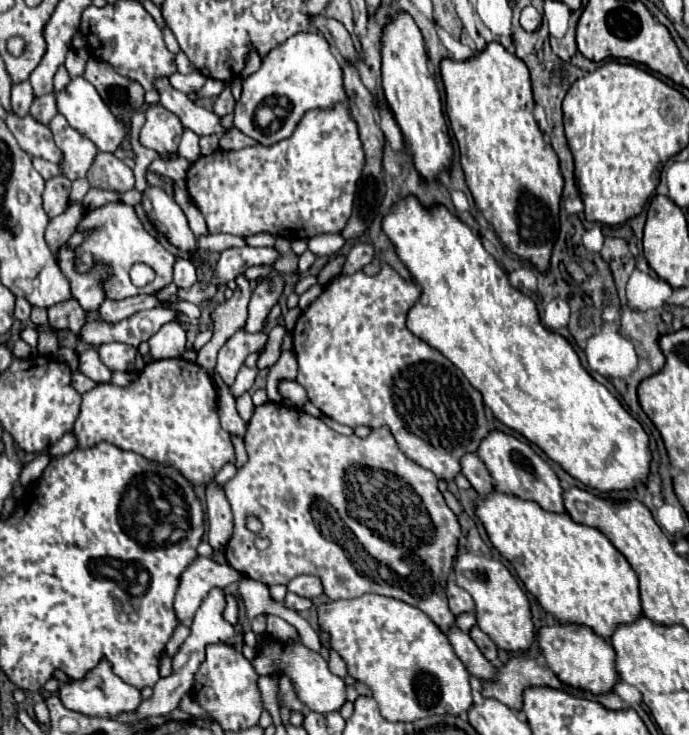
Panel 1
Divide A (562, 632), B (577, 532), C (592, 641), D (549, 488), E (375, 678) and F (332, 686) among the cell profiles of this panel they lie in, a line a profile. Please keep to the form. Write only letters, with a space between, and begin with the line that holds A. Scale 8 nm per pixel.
A C
B
D
E
F

